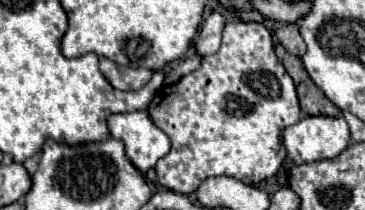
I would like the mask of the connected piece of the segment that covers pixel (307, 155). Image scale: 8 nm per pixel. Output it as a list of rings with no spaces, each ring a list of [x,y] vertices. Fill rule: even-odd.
[[[305,117],[283,131],[283,145],[291,165],[333,159],[349,145],[349,127],[343,117]]]

